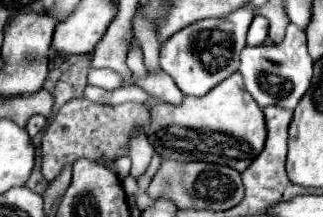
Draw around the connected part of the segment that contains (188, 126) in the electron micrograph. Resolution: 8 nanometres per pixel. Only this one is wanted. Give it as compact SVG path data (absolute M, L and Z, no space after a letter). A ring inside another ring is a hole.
M233 73L231 77L227 77L227 81L221 81L219 85L215 85L215 89L211 89L211 93L203 97L183 97L179 105L157 101L151 107L151 125L147 131L147 139L163 161L207 161L227 165L237 171L245 171L251 161L261 153L265 137L267 129L263 111L247 93L241 73ZM221 151L231 155L231 165L223 163L223 159L217 159Z

